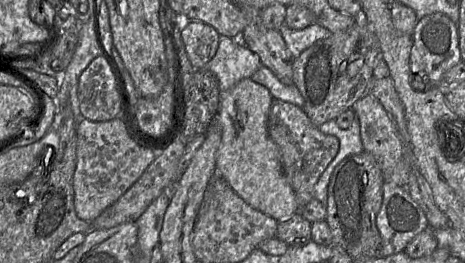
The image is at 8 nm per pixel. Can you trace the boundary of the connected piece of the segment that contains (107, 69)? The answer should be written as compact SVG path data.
M102 55L81 73L77 97L80 114L85 119L108 121L118 117L120 96L116 77L110 63Z

